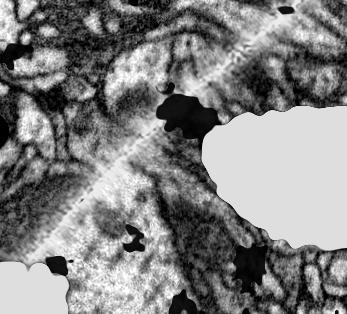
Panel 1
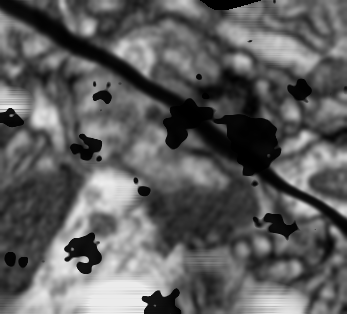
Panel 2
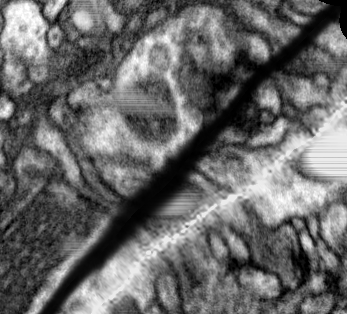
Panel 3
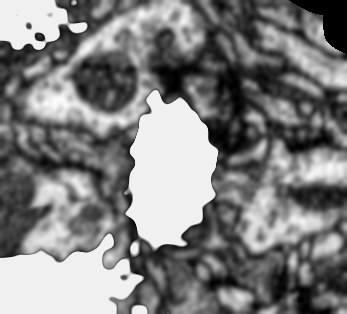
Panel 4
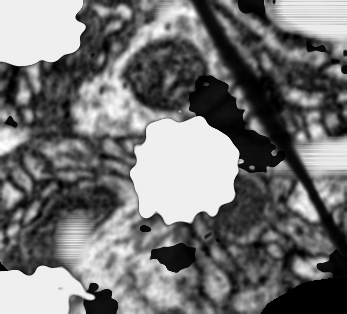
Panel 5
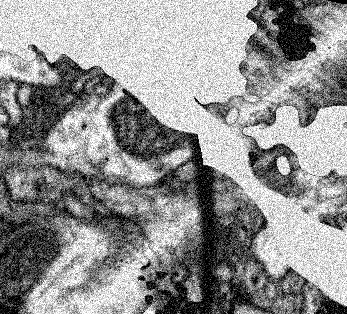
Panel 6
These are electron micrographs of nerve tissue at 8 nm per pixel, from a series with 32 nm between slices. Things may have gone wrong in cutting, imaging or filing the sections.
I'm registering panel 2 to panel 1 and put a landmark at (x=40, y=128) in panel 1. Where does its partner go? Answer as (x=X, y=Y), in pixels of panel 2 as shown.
(x=50, y=114)

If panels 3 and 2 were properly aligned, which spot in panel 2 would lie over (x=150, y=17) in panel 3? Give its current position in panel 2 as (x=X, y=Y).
(x=127, y=18)

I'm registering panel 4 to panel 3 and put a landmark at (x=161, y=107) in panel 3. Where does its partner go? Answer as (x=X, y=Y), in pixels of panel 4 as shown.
(x=120, y=79)

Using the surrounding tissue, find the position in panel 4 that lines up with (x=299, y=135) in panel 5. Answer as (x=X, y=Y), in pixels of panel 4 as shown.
(x=260, y=147)

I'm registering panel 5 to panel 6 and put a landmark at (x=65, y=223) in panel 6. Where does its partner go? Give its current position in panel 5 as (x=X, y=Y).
(x=118, y=186)

